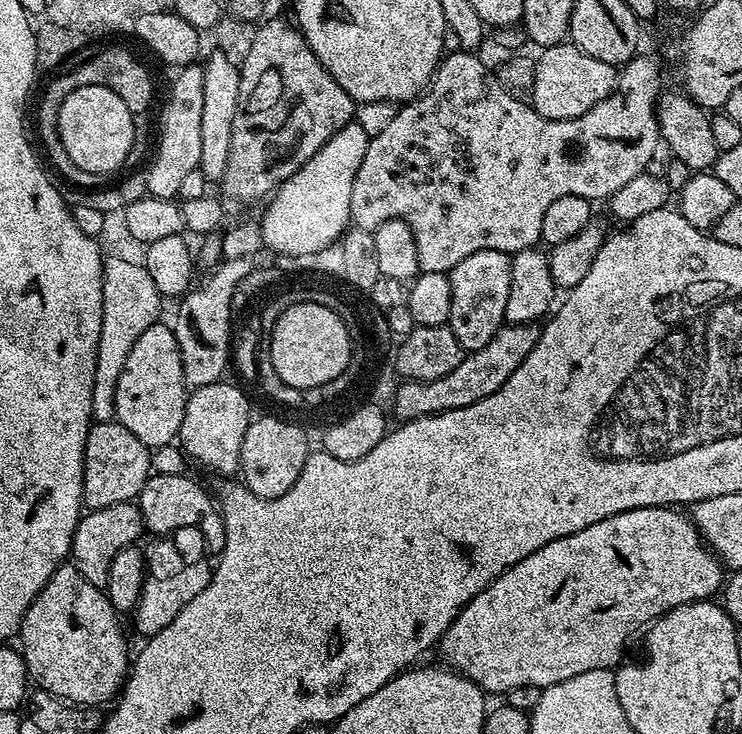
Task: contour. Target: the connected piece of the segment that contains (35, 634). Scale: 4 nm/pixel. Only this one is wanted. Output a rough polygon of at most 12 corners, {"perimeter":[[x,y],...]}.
{"perimeter":[[61,564],[20,623],[31,683],[104,706],[130,667],[103,588]]}

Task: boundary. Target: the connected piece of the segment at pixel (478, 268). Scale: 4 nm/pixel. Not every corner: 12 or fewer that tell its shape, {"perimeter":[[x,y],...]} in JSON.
{"perimeter":[[478,250],[447,273],[446,325],[465,353],[506,321],[512,256]]}

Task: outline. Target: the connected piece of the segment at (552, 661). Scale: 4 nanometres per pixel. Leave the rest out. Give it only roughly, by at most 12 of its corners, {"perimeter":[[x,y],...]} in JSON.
{"perimeter":[[683,511],[546,542],[438,643],[485,693],[615,669],[715,597]]}

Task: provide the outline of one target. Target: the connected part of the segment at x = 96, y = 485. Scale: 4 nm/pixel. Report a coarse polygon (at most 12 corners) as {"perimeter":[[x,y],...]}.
{"perimeter":[[115,419],[84,447],[83,507],[135,501],[152,452]]}

